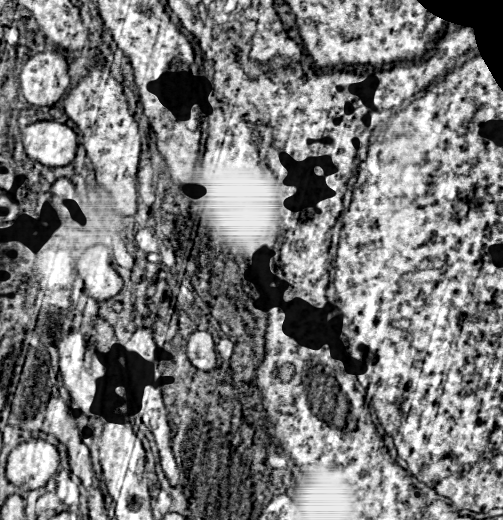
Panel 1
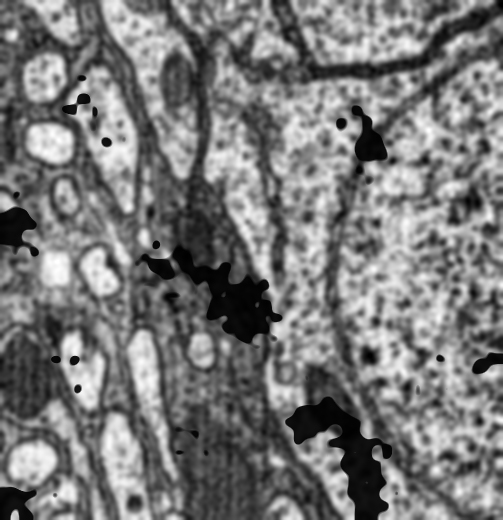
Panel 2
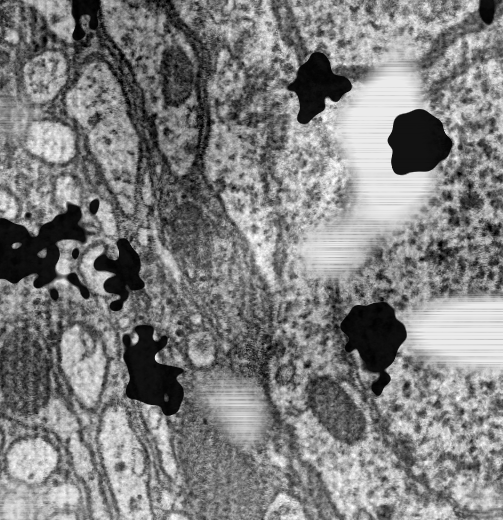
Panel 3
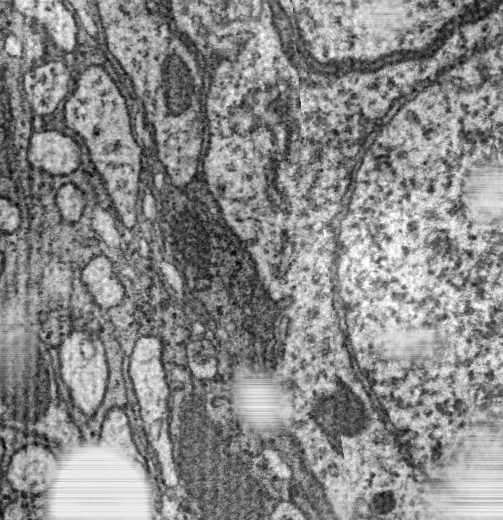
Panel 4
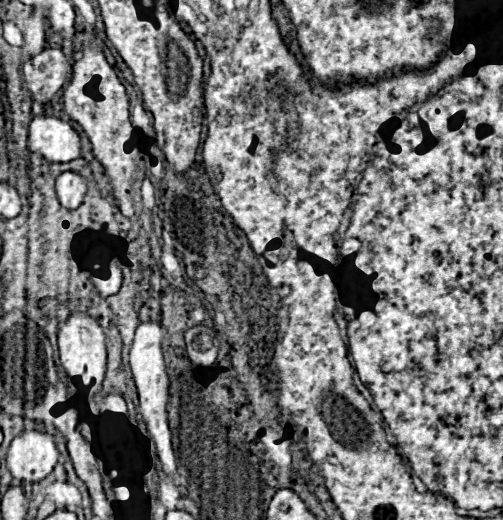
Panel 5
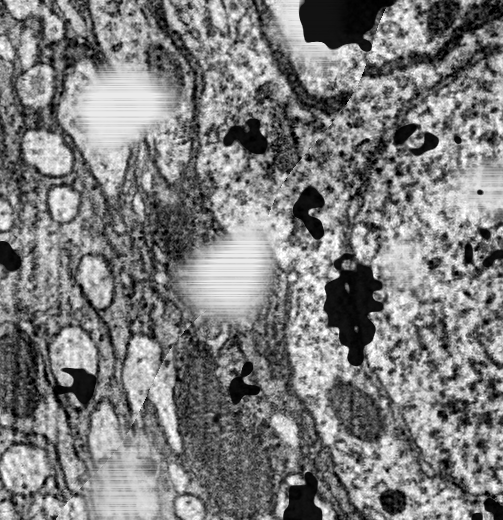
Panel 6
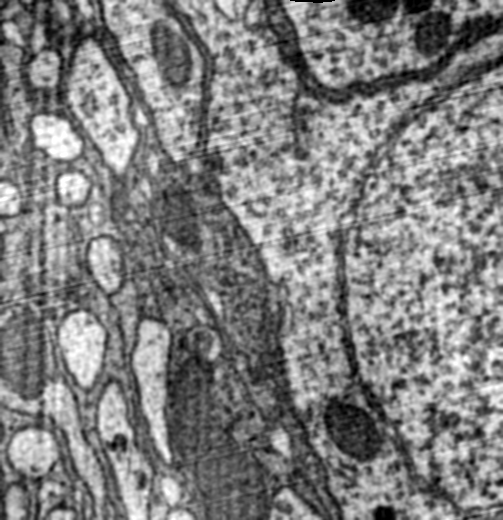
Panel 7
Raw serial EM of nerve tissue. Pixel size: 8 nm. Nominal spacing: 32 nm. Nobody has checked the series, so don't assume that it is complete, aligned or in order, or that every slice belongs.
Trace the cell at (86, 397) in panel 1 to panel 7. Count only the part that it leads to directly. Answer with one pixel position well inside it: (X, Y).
(82, 339)

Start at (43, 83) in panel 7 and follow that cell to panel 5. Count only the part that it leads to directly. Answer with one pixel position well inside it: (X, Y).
(45, 74)

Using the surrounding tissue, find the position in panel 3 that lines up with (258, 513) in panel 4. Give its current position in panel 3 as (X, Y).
(257, 501)

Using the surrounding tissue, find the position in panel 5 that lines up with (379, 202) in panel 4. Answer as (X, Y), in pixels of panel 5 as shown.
(380, 214)

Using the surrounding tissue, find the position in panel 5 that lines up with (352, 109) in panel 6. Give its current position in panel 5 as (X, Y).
(344, 124)

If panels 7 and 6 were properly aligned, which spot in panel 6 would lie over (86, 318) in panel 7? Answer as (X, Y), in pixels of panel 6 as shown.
(78, 333)

